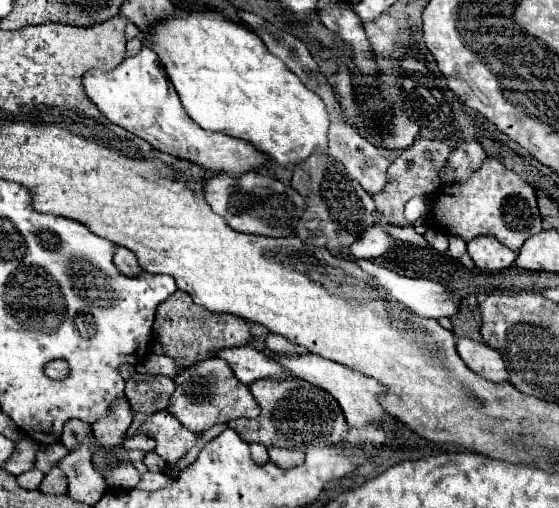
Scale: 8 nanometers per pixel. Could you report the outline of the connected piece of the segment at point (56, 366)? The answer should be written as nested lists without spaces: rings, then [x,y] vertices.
[[[53,361],[45,367],[45,373],[51,377],[51,379],[63,379],[67,375],[67,363],[65,361]]]

